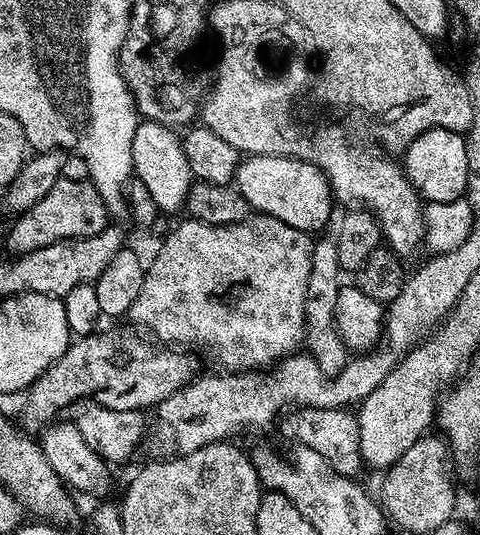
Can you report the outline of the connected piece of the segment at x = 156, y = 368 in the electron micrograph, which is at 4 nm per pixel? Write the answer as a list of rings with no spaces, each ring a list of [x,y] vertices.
[[[96,331],[74,340],[62,357],[49,367],[51,371],[59,371],[59,377],[65,377],[65,385],[81,385],[81,395],[65,407],[66,413],[57,413],[52,421],[54,427],[79,428],[81,415],[101,405],[113,411],[150,410],[194,381],[200,372],[199,361],[195,358],[198,356],[194,352],[160,347],[131,333],[103,332]]]

